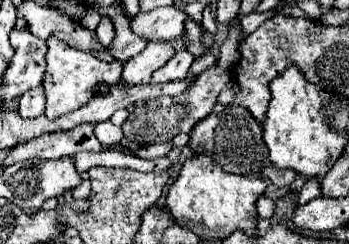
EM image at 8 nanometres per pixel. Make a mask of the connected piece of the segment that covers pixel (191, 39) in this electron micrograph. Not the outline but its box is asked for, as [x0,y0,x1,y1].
[184,18,208,58]

